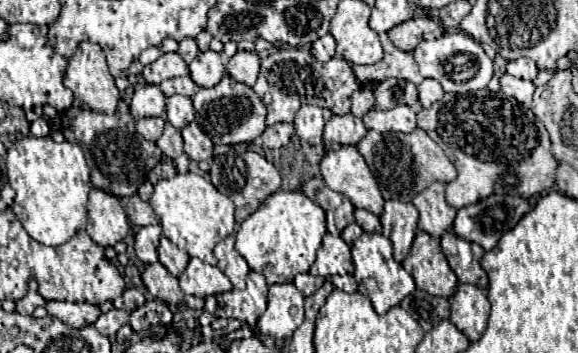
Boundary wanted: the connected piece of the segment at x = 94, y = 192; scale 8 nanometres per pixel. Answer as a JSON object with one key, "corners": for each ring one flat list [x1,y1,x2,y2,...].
{"corners":[[91,188,87,214,87,234,103,248,115,246,129,232,129,220,119,198,105,190]]}

